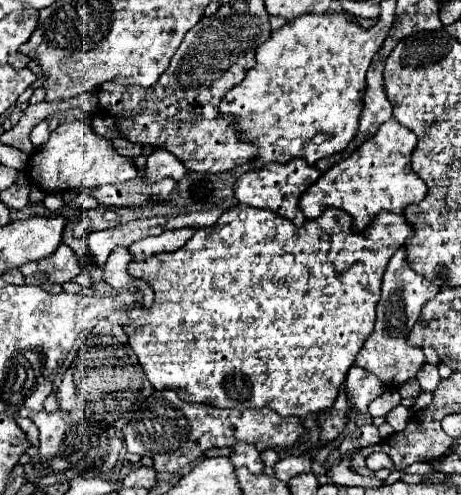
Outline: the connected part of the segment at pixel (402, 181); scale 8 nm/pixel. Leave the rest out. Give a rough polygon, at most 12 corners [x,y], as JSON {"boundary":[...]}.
{"boundary":[[394,118],[300,198],[364,230],[426,198],[410,166],[418,144]]}

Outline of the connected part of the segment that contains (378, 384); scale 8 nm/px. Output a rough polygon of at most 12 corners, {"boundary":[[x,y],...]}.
{"boundary":[[352,366],[346,376],[354,412],[368,412],[368,404],[386,386],[368,370]]}

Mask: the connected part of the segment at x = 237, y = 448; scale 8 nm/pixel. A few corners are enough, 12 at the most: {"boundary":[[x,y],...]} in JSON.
{"boundary":[[248,442],[230,446],[230,462],[260,474],[264,464],[260,452]]}

